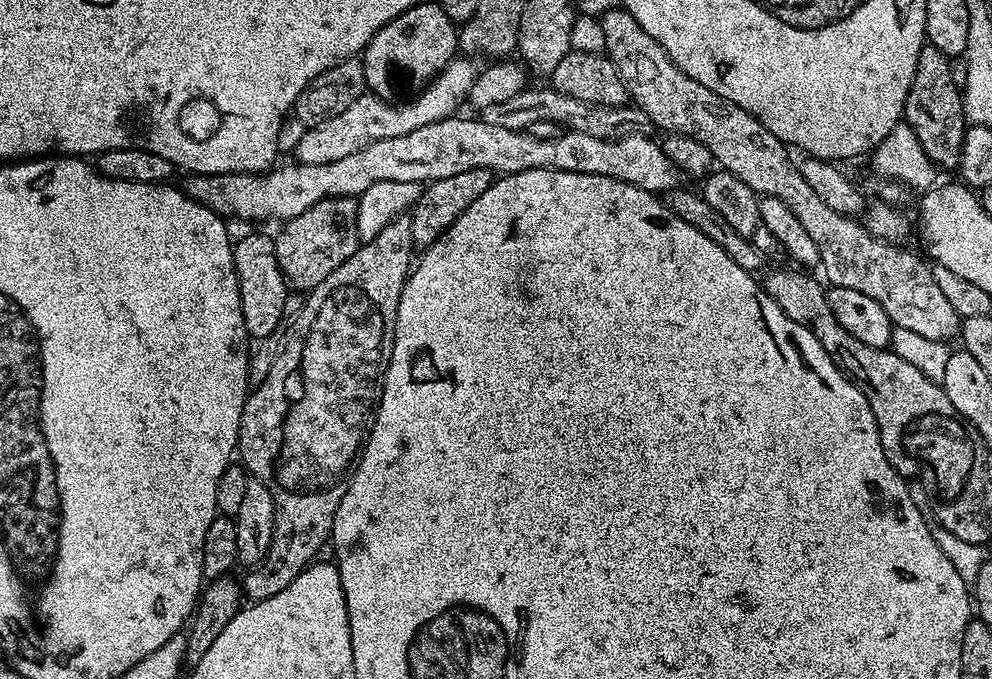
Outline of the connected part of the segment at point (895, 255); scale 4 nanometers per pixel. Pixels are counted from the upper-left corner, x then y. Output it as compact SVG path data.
M613 6L605 16L599 17L599 22L602 26L602 35L606 38L604 52L608 60L614 62L622 82L628 87L631 103L641 108L652 119L657 129L665 128L663 130L665 133L689 136L702 142L702 146L710 150L713 161L723 171L734 174L734 178L742 178L742 182L746 182L750 190L754 190L760 196L780 198L790 208L791 213L796 215L798 222L802 222L810 238L814 238L814 243L818 245L819 267L824 268L823 279L829 285L846 286L850 290L858 290L861 294L874 298L874 302L878 302L878 306L886 310L895 327L914 330L914 334L922 334L922 338L948 342L951 341L951 336L955 337L959 333L962 318L956 313L954 306L950 306L942 290L938 290L938 282L934 282L934 274L929 265L924 265L914 253L903 252L905 250L903 247L887 244L884 240L871 236L859 219L844 216L838 210L830 210L830 206L826 206L826 202L822 202L822 198L818 198L818 193L806 183L806 178L802 178L797 161L795 159L792 161L788 157L789 149L784 141L779 140L770 130L766 130L766 126L758 122L756 116L746 114L746 110L728 103L718 94L714 94L714 90L706 90L702 82L694 82L694 78L685 74L668 57L666 50L662 50L662 46L654 42L654 38L650 38L650 34L646 34L646 30L638 26L638 22L634 22L634 18L627 10Z

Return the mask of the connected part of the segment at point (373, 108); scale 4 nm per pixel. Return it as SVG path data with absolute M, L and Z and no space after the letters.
M453 58L423 92L407 102L389 102L379 96L365 94L347 110L342 110L338 118L330 118L330 122L322 122L316 128L307 129L294 150L295 159L302 164L338 162L338 158L346 158L346 154L358 154L358 150L382 138L398 138L402 134L410 134L410 130L449 119L455 113L452 111L467 101L468 92L476 80L478 68L472 64L475 63L468 58Z

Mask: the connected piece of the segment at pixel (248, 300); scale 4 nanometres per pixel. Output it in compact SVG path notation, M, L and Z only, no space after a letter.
M254 230L246 238L235 241L232 257L238 278L238 290L242 298L242 318L253 341L263 342L275 337L276 327L286 320L284 307L290 295L290 285L284 278L284 271L276 257L276 241L271 235L263 236L260 230Z

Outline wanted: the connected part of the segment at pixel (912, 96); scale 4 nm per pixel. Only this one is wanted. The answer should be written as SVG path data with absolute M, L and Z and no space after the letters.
M925 46L918 54L918 66L904 103L903 119L914 130L922 150L937 169L955 169L959 165L966 131L964 97L961 85L955 84L950 75L950 57L942 54L942 50Z

